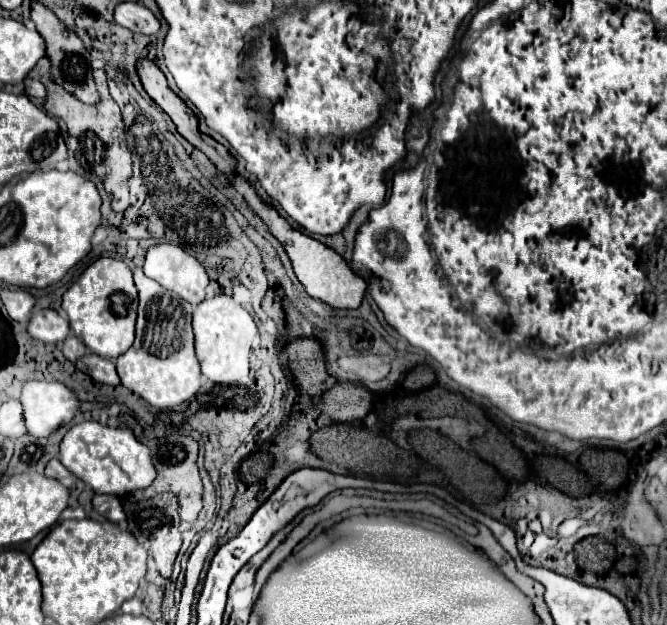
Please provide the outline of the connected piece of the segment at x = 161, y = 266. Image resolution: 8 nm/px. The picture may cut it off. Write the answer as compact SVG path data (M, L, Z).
M154 244L146 252L144 274L192 306L204 300L208 276L204 266L176 244Z

